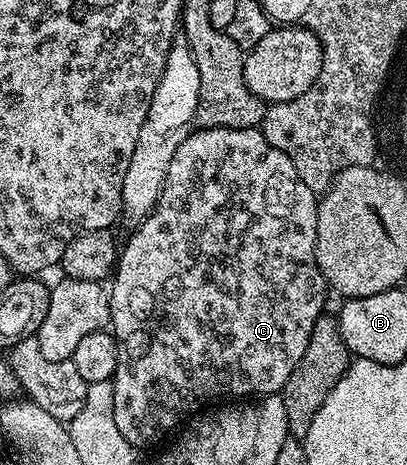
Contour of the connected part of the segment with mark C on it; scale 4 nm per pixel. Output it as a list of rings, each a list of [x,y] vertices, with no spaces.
[[[196,128],[185,139],[185,143],[177,147],[177,155],[173,155],[173,163],[169,163],[165,187],[161,191],[159,201],[154,211],[138,222],[136,229],[139,230],[128,239],[127,246],[122,246],[113,280],[109,285],[110,328],[119,342],[119,365],[115,368],[115,376],[111,381],[113,420],[117,422],[121,435],[125,435],[130,445],[151,445],[166,429],[178,430],[188,418],[198,414],[206,406],[203,405],[206,401],[218,402],[219,393],[232,393],[235,396],[232,398],[235,399],[251,399],[256,395],[275,395],[282,390],[289,375],[293,375],[297,363],[301,363],[305,347],[309,347],[309,337],[313,335],[317,319],[324,316],[323,304],[327,301],[327,293],[329,294],[327,280],[319,270],[315,258],[318,210],[316,193],[309,191],[305,183],[301,183],[297,167],[293,167],[289,155],[285,155],[285,151],[277,151],[277,147],[273,147],[269,139],[265,139],[262,128]]]

